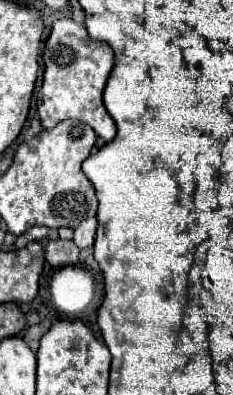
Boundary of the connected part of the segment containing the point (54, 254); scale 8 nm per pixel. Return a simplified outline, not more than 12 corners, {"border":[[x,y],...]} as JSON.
{"border":[[50,239],[46,261],[54,267],[76,265],[80,249],[74,241]]}

